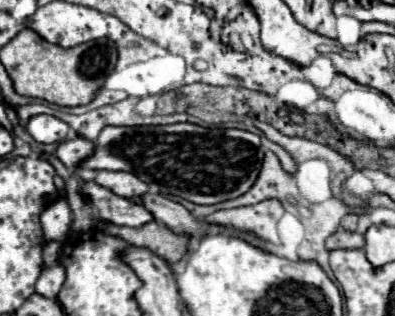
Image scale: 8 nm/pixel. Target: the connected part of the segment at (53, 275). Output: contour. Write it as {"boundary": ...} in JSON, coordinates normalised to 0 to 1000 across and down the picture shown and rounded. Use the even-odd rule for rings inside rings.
{"boundary":[[[129,842],[129,848],[114,848],[89,899],[89,924],[104,930],[104,937],[119,937],[119,943],[139,943],[144,924],[154,918],[165,892],[165,854],[159,842]]]}

